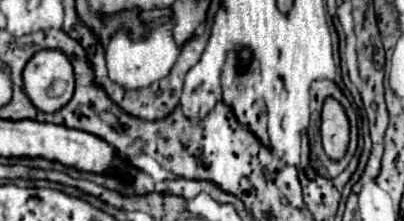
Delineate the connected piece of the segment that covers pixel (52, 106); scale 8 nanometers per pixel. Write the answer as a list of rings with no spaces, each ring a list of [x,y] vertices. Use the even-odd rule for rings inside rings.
[[[40,51],[22,71],[24,89],[36,109],[54,113],[64,107],[74,93],[74,71],[64,53]]]

